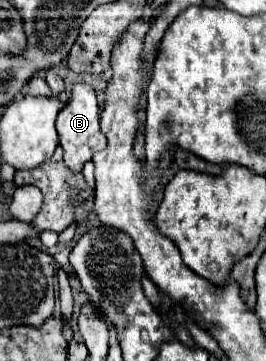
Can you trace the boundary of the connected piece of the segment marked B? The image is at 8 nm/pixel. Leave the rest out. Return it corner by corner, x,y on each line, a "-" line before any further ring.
76,83
72,89
72,97
66,107
58,113
56,129
60,135
60,145
64,149
64,161
72,171
82,171
82,165
92,159
92,155
106,147
106,137
100,131
100,107
96,101
96,93
88,83

